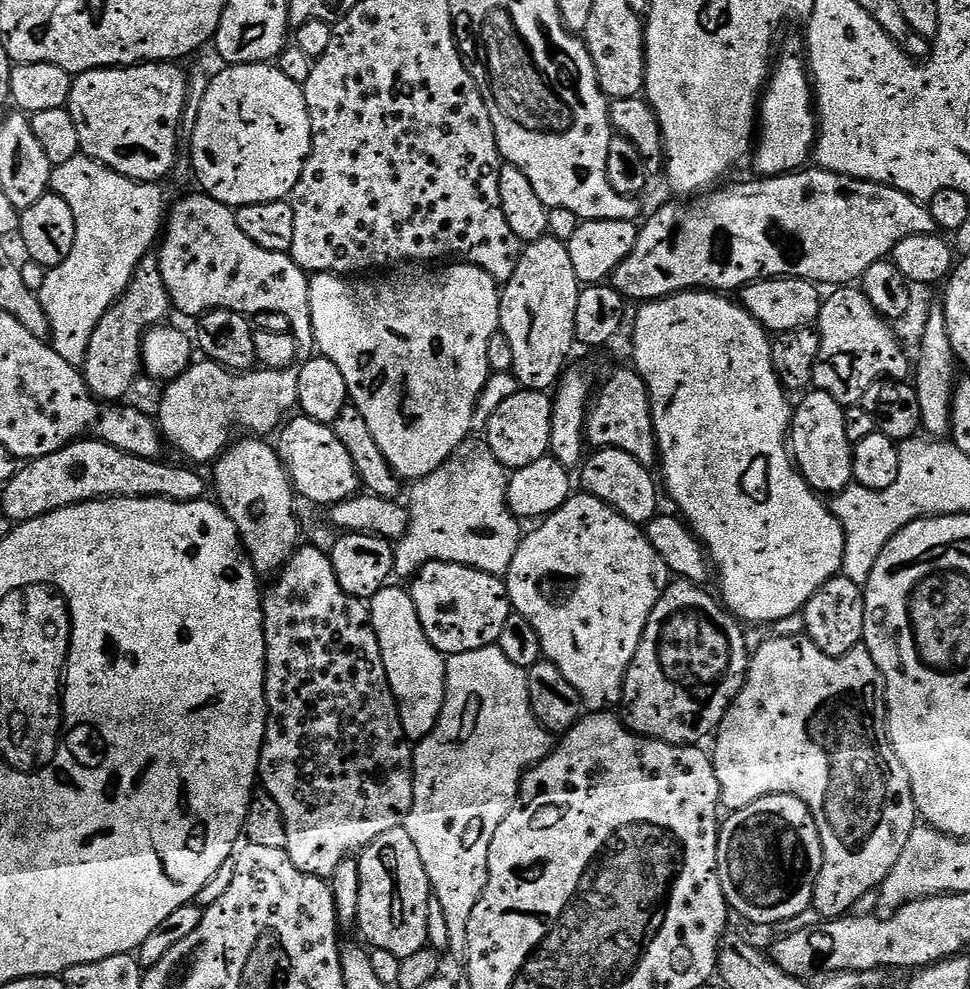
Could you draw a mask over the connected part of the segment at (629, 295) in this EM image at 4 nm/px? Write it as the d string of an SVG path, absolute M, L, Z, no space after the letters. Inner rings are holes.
M819 166L809 167L783 176L769 176L767 178L755 178L745 184L732 184L729 188L717 187L707 194L701 195L693 208L687 208L687 203L664 204L636 233L636 245L630 255L616 267L616 271L610 277L611 287L615 288L621 296L629 301L647 302L649 300L662 300L666 296L674 296L678 292L691 292L693 290L711 290L721 294L732 294L737 290L743 290L748 284L756 280L782 280L789 276L797 276L800 280L810 280L817 285L832 284L828 286L848 286L859 281L874 262L891 257L892 248L902 239L914 237L918 234L935 235L936 223L930 214L927 205L913 199L904 191L896 190L892 186L870 182L869 180L855 180L849 176L837 176L835 172L825 172Z

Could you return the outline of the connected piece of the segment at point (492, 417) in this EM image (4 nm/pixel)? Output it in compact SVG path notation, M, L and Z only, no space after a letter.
M515 390L488 416L483 439L494 458L505 470L529 466L550 452L550 426L552 425L552 396L548 392Z

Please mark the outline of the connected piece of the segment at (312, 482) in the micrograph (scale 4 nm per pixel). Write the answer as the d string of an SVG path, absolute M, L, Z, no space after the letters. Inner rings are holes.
M296 414L279 429L279 436L280 461L288 471L293 489L299 495L301 492L310 503L331 506L349 500L361 491L360 476L356 473L356 467L346 446L338 442L335 427L314 422L306 415Z

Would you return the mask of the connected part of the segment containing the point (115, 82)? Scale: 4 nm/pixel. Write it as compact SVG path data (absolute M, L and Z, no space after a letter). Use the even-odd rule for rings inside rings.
M145 62L119 68L95 68L79 73L73 79L66 107L74 118L74 126L78 126L81 153L93 156L99 164L105 164L129 180L163 181L163 176L167 172L171 173L178 164L176 136L181 135L188 88L189 77L186 72L172 62Z

